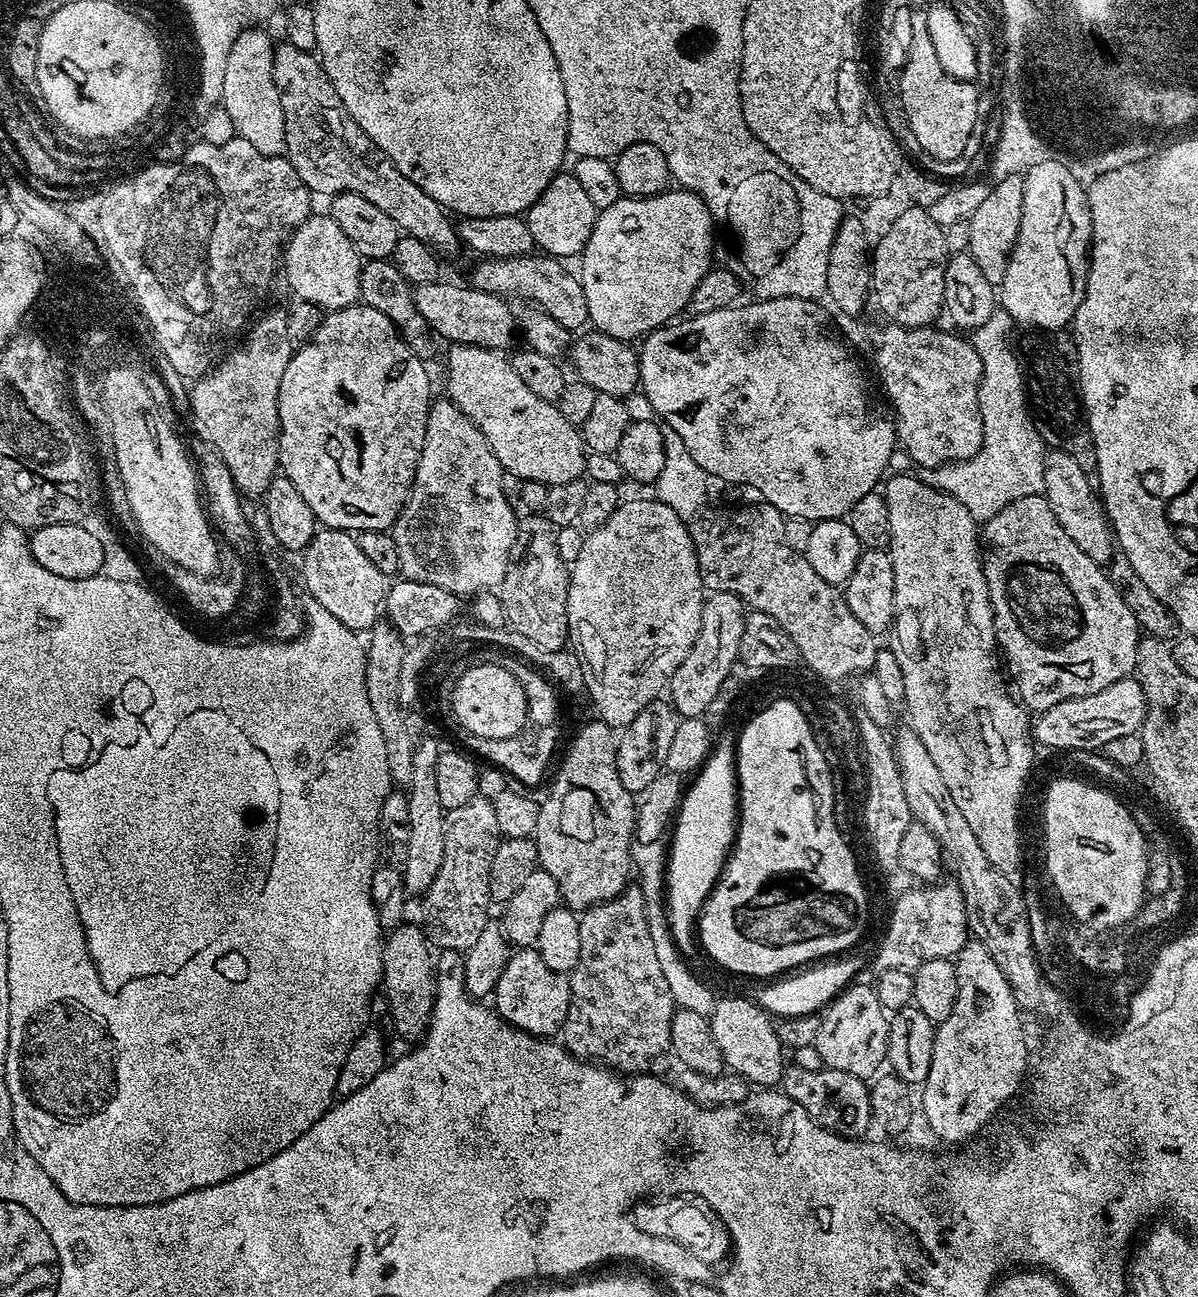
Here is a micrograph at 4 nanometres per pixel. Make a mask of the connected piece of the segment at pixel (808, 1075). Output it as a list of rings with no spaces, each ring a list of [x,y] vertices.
[[[792,1062],[785,1067],[779,1087],[794,1098],[794,1102],[798,1102],[798,1106],[802,1106],[802,1110],[806,1110],[818,1126],[837,1132],[839,1136],[860,1138],[867,1128],[873,1127],[869,1085],[862,1078],[854,1078],[854,1074],[826,1067],[822,1070],[802,1070],[802,1066]]]

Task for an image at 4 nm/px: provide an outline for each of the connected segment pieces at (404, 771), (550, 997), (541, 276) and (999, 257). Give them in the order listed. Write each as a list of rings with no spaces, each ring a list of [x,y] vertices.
[[[387,622],[376,623],[370,629],[371,636],[372,641],[367,641],[366,644],[366,694],[370,698],[370,710],[374,710],[374,722],[378,722],[378,738],[384,763],[393,783],[406,786],[411,779],[416,738],[406,730],[408,716],[403,706],[399,704],[399,675],[402,674],[402,666],[406,662],[405,641]]]
[[[524,946],[509,955],[496,984],[495,998],[494,1010],[508,1024],[532,1036],[552,1038],[559,1033],[562,1022],[566,1022],[566,1010],[570,1006],[568,976],[550,970],[535,947]]]
[[[533,254],[501,260],[484,258],[479,263],[472,272],[471,287],[505,298],[517,296],[518,299],[524,300],[520,302],[541,308],[543,312],[550,314],[550,318],[554,318],[554,322],[569,330],[580,327],[583,329],[589,323],[586,294],[584,287],[580,285],[580,277],[575,271],[567,272],[557,257]]]
[[[1023,175],[1002,178],[992,184],[990,194],[967,220],[970,234],[967,253],[974,258],[974,262],[978,262],[986,282],[990,282],[993,286],[998,286],[1006,278],[1006,266],[1010,266],[1010,254],[1018,242],[1018,230],[1022,226],[1023,198]]]

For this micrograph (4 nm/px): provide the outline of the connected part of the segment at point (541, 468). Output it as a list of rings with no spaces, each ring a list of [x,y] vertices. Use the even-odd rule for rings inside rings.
[[[461,344],[451,350],[453,352],[448,356],[448,380],[456,393],[451,393],[450,398],[460,407],[462,414],[466,414],[466,418],[470,418],[470,422],[482,430],[490,450],[494,450],[500,467],[505,472],[518,474],[521,480],[537,480],[549,486],[574,482],[585,475],[586,449],[581,429],[566,422],[556,404],[546,402],[538,398],[538,394],[532,393],[522,378],[514,374],[511,359],[504,357],[503,360],[499,351],[476,348],[473,344]]]

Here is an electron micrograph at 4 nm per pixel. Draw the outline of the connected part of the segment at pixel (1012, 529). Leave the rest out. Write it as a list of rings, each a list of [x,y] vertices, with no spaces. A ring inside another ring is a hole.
[[[1043,494],[1030,498],[1018,498],[1018,502],[1010,502],[1005,508],[998,510],[998,514],[994,514],[994,518],[983,521],[982,563],[986,586],[988,587],[988,597],[992,603],[992,613],[994,614],[996,642],[999,651],[1002,653],[1003,663],[1004,660],[1008,663],[1009,673],[1007,672],[1007,675],[1010,680],[1010,675],[1012,675],[1012,680],[1016,683],[1015,695],[1029,713],[1041,714],[1060,702],[1066,702],[1067,699],[1084,698],[1090,694],[1098,694],[1100,690],[1105,690],[1114,682],[1131,677],[1135,673],[1138,642],[1142,635],[1140,623],[1134,618],[1130,606],[1126,606],[1117,581],[1111,580],[1104,573],[1107,571],[1098,562],[1094,562],[1087,554],[1082,554],[1082,550],[1078,550],[1077,544],[1070,539],[1070,534],[1066,534],[1066,530],[1062,530],[1062,525],[1058,523],[1058,518],[1054,518],[1054,510],[1050,510],[1050,502]]]

